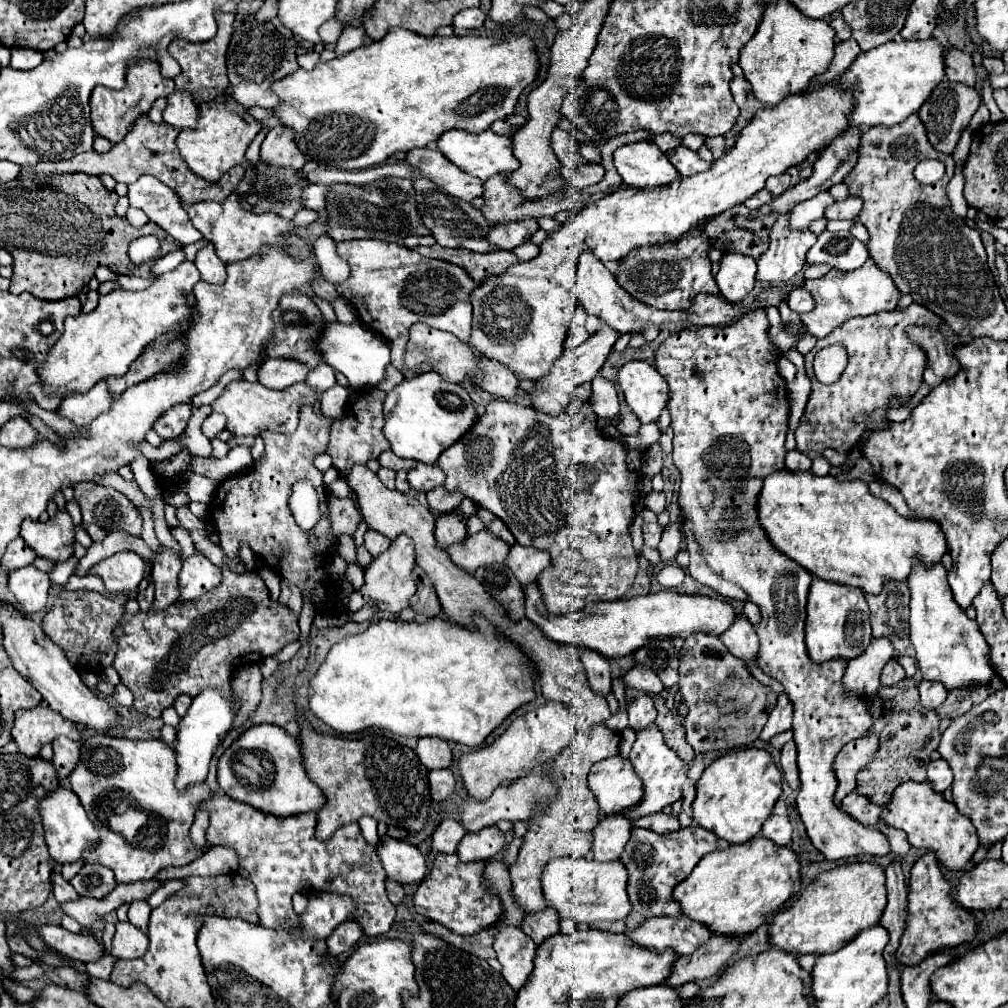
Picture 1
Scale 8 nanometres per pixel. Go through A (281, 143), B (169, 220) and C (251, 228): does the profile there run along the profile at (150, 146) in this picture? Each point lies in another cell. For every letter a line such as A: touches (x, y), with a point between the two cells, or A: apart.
A: apart
B: touches (162, 182)
C: touches (224, 197)

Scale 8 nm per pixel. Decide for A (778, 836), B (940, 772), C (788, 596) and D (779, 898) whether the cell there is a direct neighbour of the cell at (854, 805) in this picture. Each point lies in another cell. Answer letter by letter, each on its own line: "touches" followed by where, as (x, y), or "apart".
A: apart
B: apart
C: touches (855, 819)
D: apart

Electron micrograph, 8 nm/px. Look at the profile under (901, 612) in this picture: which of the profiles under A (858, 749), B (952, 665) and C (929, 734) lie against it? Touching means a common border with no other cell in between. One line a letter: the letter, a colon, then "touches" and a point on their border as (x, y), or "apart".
A: apart
B: touches (909, 611)
C: apart

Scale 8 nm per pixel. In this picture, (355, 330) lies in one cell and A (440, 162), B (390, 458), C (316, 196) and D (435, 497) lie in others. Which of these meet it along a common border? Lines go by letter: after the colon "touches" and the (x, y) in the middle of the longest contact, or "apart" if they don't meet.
A: apart
B: apart
C: apart
D: apart

